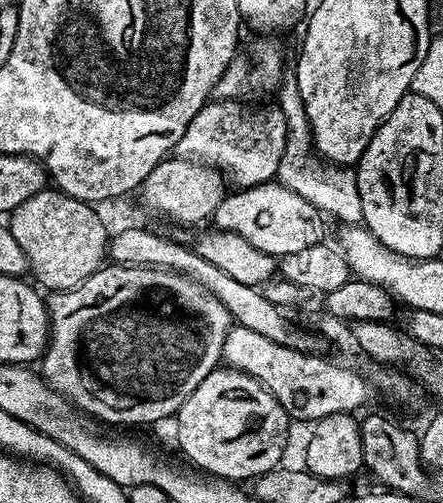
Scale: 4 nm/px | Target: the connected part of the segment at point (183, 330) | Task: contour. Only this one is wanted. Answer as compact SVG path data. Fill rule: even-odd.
M104 265L96 273L92 273L92 277L88 277L88 281L84 281L67 291L53 292L49 298L50 329L46 353L40 360L40 374L52 389L59 391L87 416L93 417L103 424L105 424L104 422L158 423L161 419L168 418L169 415L170 418L177 416L180 405L184 405L184 401L188 401L188 397L192 397L192 389L196 389L196 385L200 385L200 381L204 381L204 377L208 377L208 373L212 373L223 362L224 341L232 326L228 309L208 289L204 289L204 285L192 281L187 275L168 271L165 267Z

